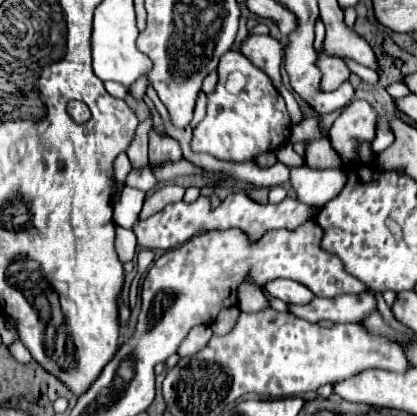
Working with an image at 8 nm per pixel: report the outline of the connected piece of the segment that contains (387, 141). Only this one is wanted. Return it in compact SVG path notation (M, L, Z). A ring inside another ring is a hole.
M378 129L376 139L372 141L372 153L374 153L374 155L382 153L384 149L388 149L388 147L392 145L392 141L394 141L394 133L392 133L392 129Z

